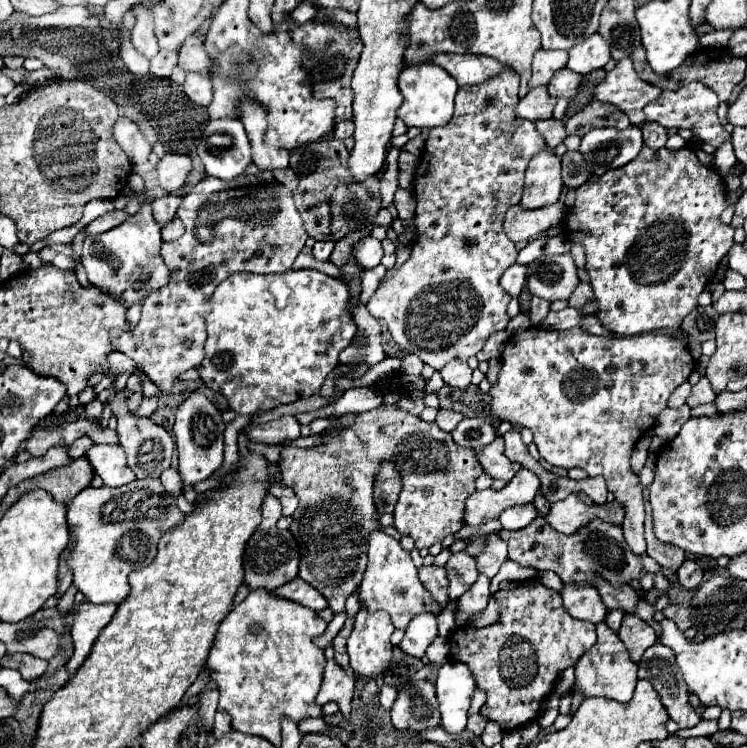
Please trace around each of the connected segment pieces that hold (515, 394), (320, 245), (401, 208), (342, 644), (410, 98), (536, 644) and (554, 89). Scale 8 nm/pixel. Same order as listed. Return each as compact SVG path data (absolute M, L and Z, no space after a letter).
M530 327L518 335L512 335L502 353L502 369L498 381L490 387L490 413L512 425L524 425L532 431L534 443L540 455L556 467L580 467L590 477L602 475L608 491L622 503L624 515L624 539L630 549L640 555L646 551L644 541L644 501L638 477L630 471L630 455L634 443L656 425L658 413L666 407L670 393L688 381L694 371L694 359L688 347L674 335L666 333L640 333L634 337L598 337L580 327L566 331Z
M316 241L316 245L312 247L312 255L318 261L326 261L330 257L332 249L334 249L334 241Z
M398 187L396 189L396 195L394 195L394 205L396 205L396 211L398 211L398 217L400 219L408 219L412 221L414 219L414 209L416 209L416 199L414 199L414 193L410 189L402 189Z
M346 619L344 627L340 629L340 633L334 639L334 661L350 675L354 675L354 671L350 671L350 663L348 663L348 655L346 655L346 639L352 631L352 625L354 625L354 619Z
M430 63L404 67L398 77L398 87L400 93L404 95L404 101L398 109L398 119L402 119L408 127L430 129L430 127L446 125L452 119L454 95L458 91L458 83L442 67Z
M530 579L520 583L514 589L504 589L494 595L498 607L500 607L500 619L488 627L472 627L472 625L462 625L456 627L448 635L450 643L450 657L454 661L466 663L476 677L478 689L486 691L486 703L480 709L480 715L486 717L488 721L496 721L504 731L516 729L522 723L534 721L540 711L542 711L542 701L550 695L554 689L556 679L560 673L576 665L576 661L596 643L596 631L594 623L586 623L580 619L570 617L564 607L562 599L556 591L544 587L538 579Z
M566 69L566 73L554 73L554 77L548 83L548 91L554 97L574 99L578 85L580 85L580 75L570 71L570 69Z

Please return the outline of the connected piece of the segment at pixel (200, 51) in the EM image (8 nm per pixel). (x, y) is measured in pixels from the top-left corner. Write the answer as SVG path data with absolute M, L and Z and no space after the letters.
M190 35L182 49L180 49L180 65L184 71L200 71L200 73L210 73L210 57L204 51L204 37Z

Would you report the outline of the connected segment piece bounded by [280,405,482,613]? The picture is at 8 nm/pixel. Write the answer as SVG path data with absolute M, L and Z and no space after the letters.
M380 405L368 413L360 413L356 423L346 429L330 427L324 433L324 443L300 449L284 447L280 459L280 479L286 487L292 487L300 499L298 509L292 515L290 531L298 539L300 547L300 577L316 587L326 599L328 607L334 613L344 611L344 601L360 585L366 569L366 551L368 535L372 529L378 529L380 523L374 519L374 501L372 501L372 483L374 471L378 465L388 459L394 461L398 469L412 469L402 475L402 491L394 507L394 527L414 539L416 549L430 547L436 541L442 541L446 535L460 531L464 525L464 501L474 493L474 481L482 473L482 465L470 447L458 447L450 433L442 431L436 423L426 423L420 417L394 409L394 405Z

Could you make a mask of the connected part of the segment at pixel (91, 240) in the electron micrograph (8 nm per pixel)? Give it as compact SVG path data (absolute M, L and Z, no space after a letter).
M144 203L142 209L122 225L98 235L88 235L82 245L82 265L92 285L118 295L126 307L132 307L138 299L144 299L150 291L168 283L170 271L160 257L160 245L160 227L154 223L150 203Z

